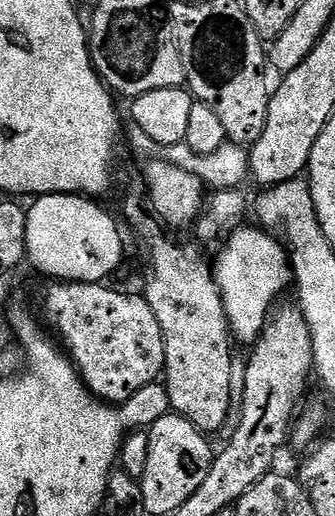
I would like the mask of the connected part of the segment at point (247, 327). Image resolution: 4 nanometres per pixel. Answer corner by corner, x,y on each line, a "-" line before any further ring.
239,225
229,231
228,237
221,243
223,246
218,259
213,259
212,269
230,321
231,335
237,341
239,338
242,342
254,344
257,343
258,337
262,334
262,327
266,325
275,309
274,301
289,286
291,289
292,265
285,245
273,233
257,225
246,225

